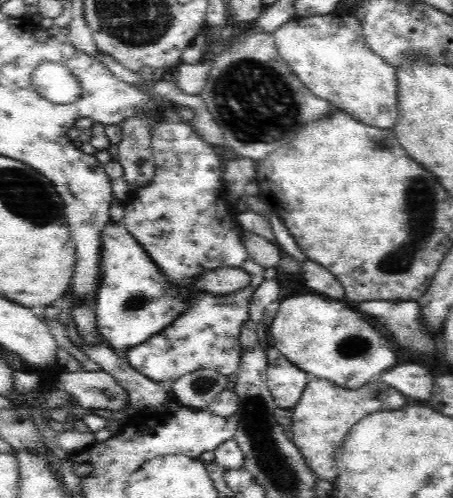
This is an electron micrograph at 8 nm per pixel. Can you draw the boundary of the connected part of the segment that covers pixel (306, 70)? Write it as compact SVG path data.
M332 11L312 17L297 17L274 32L276 46L284 62L304 84L332 100L332 104L364 124L390 129L398 120L398 77L396 69L378 56L364 40L357 17Z

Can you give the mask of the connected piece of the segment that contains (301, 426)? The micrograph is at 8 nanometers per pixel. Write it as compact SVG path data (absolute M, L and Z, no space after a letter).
M317 378L308 383L302 398L293 407L292 442L304 455L307 465L322 480L332 482L338 476L336 470L335 452L341 447L350 430L368 414L384 410L384 408L402 408L410 398L391 385L377 379L372 380L356 389L346 389L334 381Z

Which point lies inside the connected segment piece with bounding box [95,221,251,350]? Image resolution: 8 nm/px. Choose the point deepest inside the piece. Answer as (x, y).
(136, 300)

